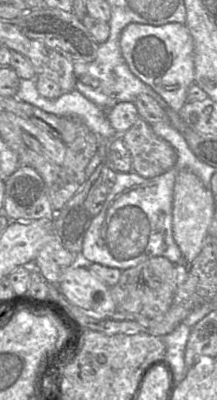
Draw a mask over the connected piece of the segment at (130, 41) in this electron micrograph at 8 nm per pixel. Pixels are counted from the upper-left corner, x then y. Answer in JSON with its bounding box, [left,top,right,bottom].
[120,23,195,112]

